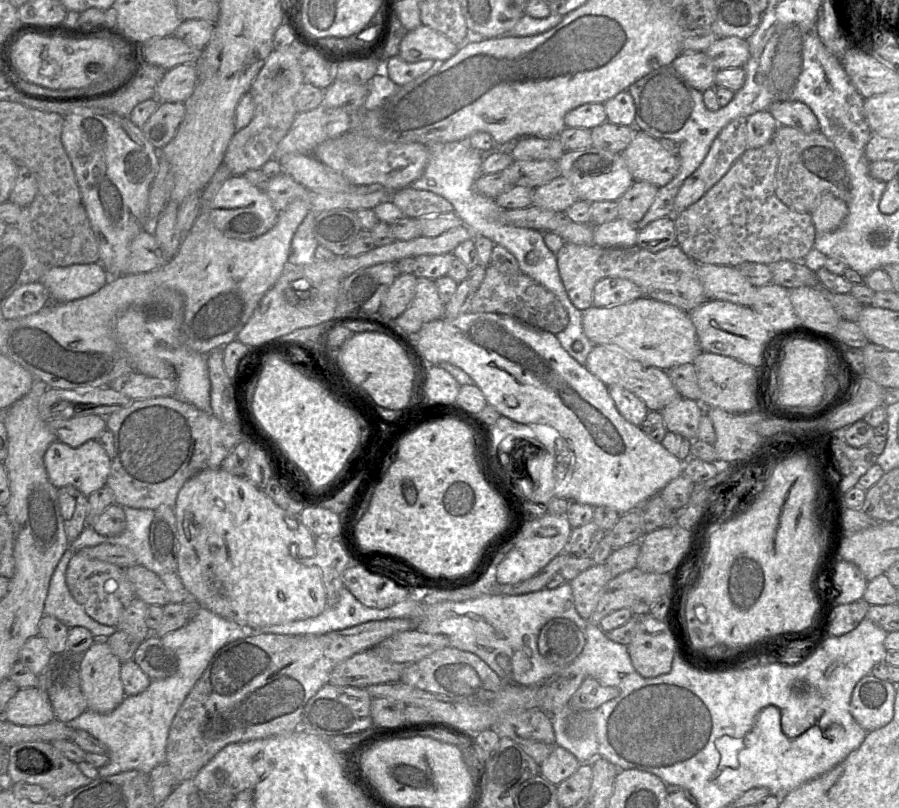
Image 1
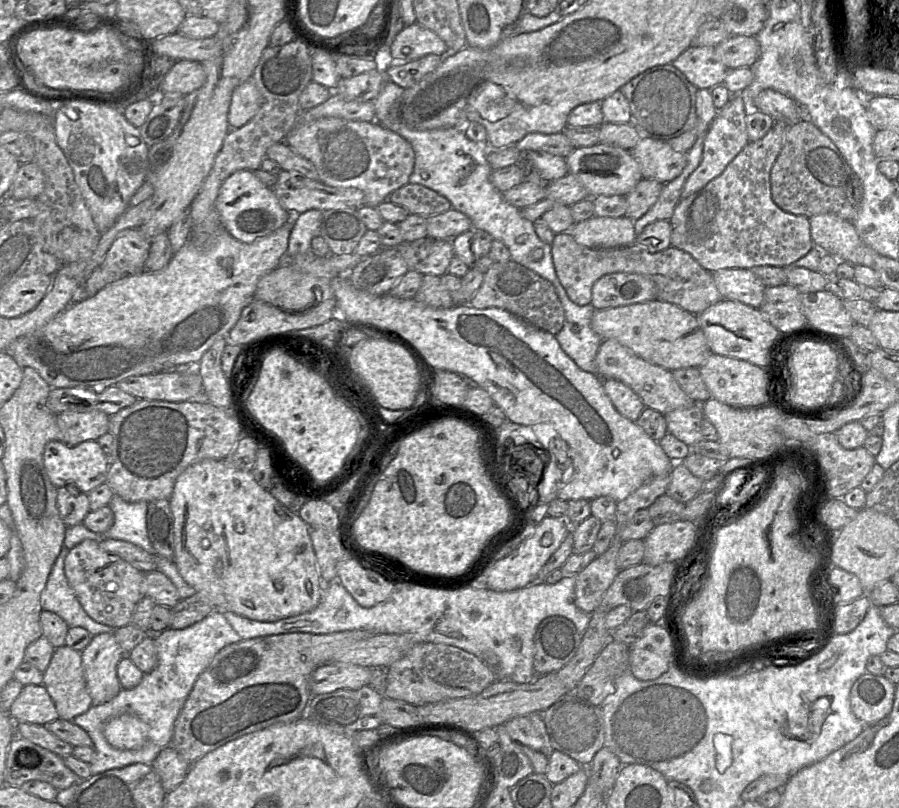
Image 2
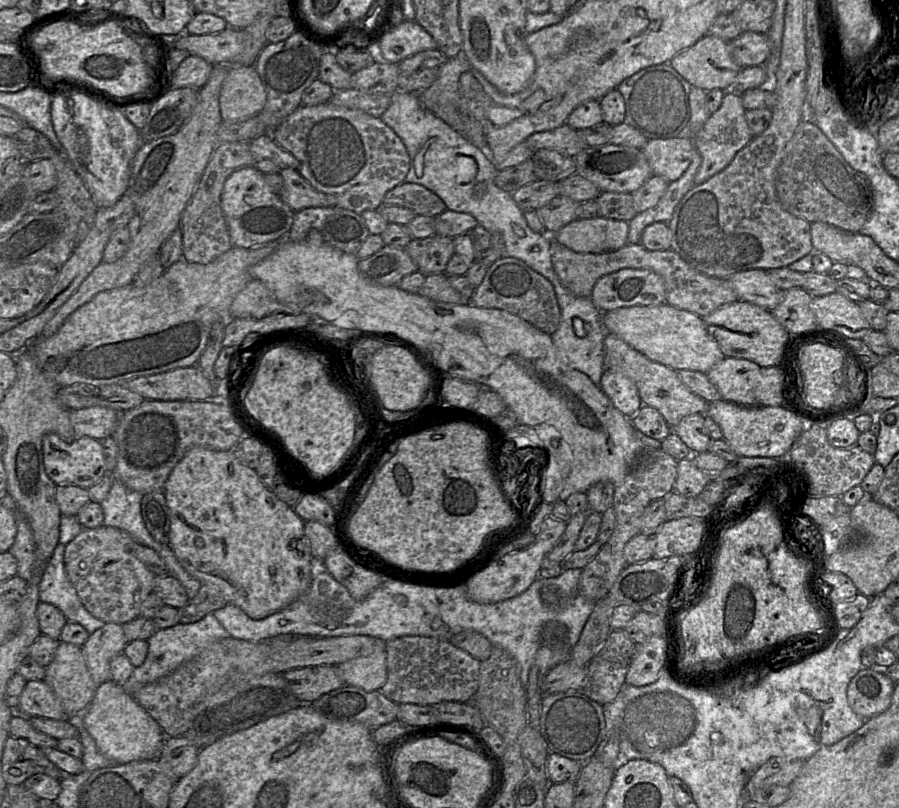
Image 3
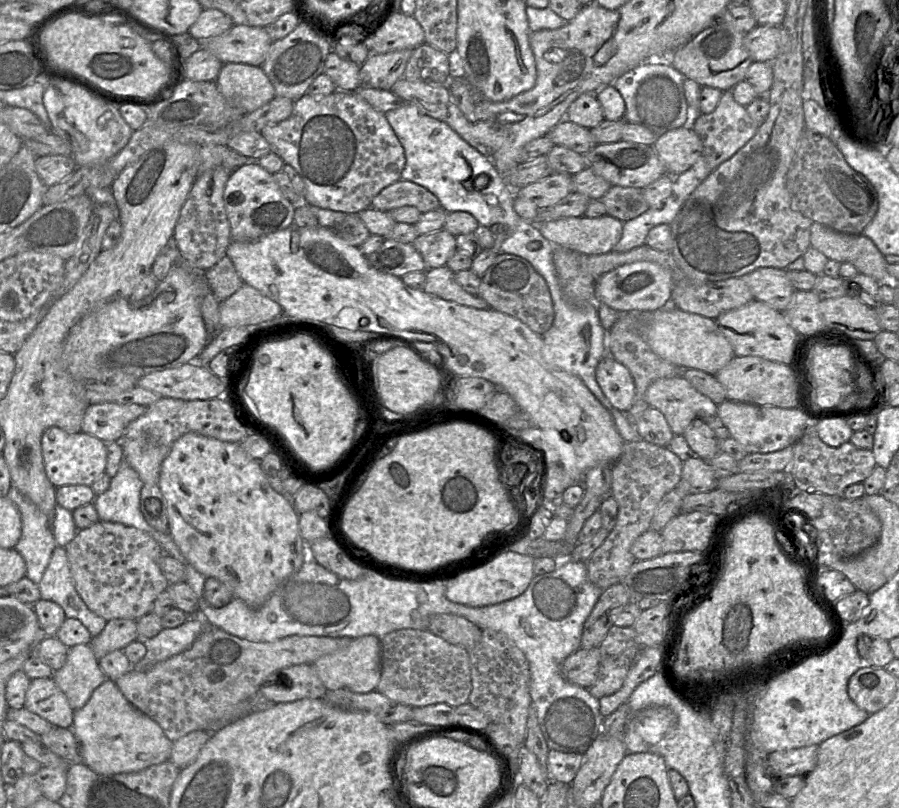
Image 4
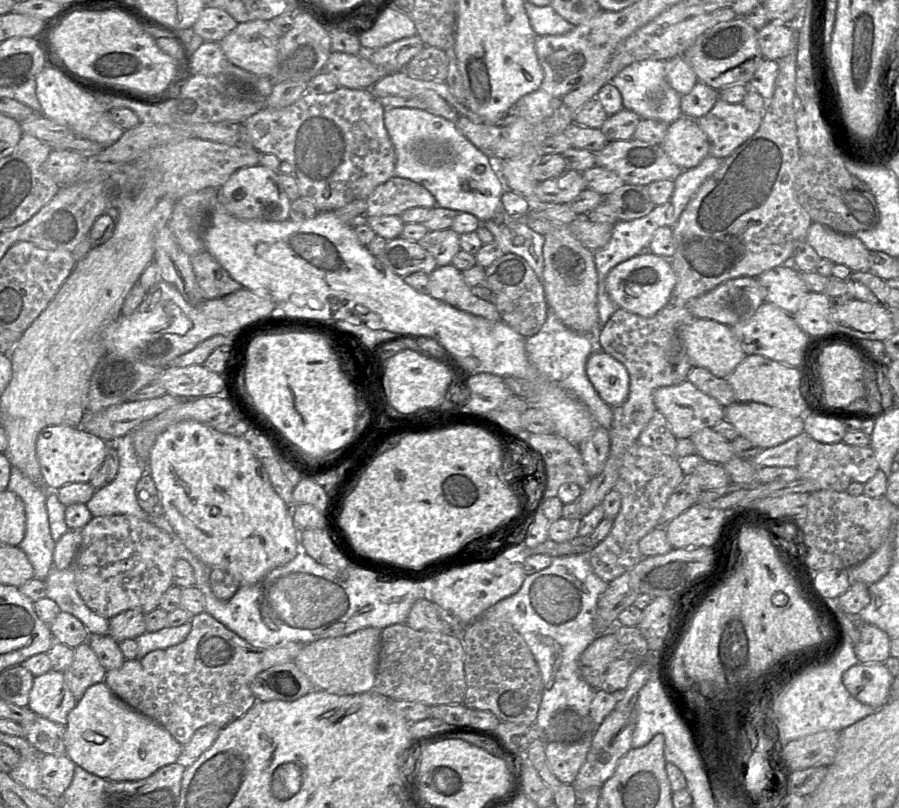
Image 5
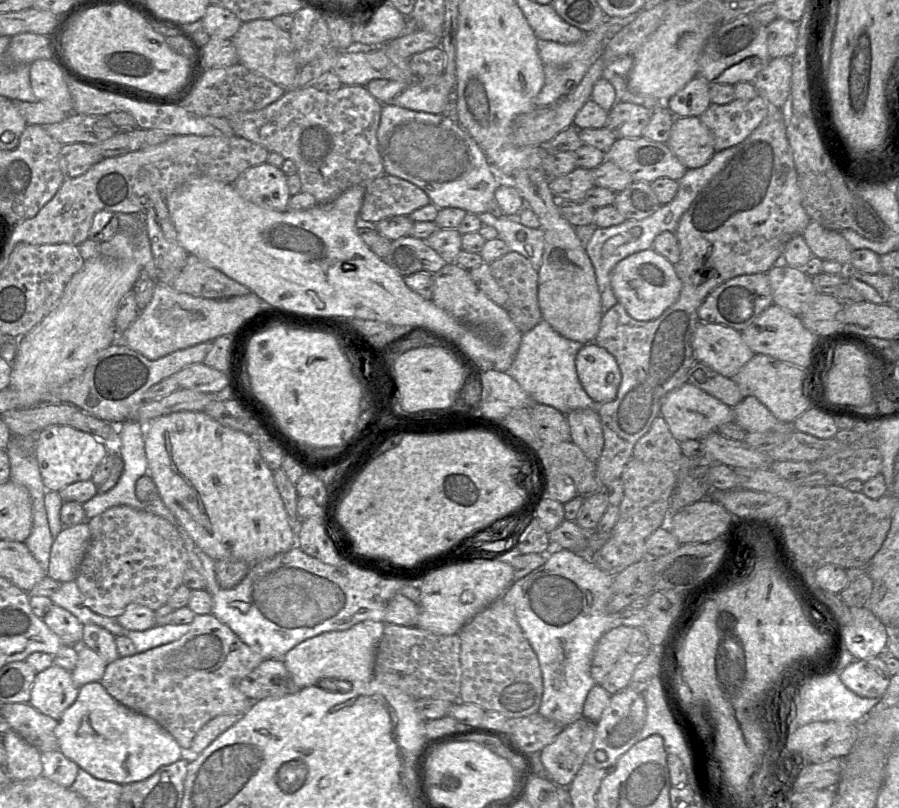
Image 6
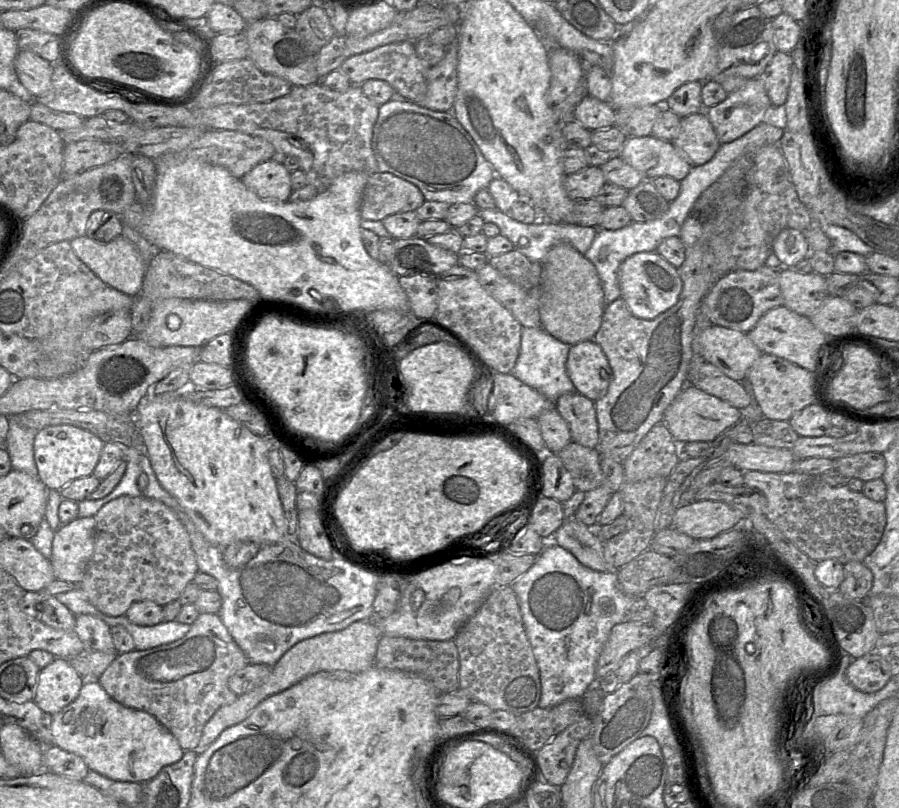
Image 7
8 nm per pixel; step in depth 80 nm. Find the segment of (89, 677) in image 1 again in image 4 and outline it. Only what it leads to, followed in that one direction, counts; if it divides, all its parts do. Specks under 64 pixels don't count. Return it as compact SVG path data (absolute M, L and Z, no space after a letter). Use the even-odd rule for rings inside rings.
M116 618L107 621L100 634L92 638L90 645L95 657L100 660L114 650L123 650L138 639L137 620Z

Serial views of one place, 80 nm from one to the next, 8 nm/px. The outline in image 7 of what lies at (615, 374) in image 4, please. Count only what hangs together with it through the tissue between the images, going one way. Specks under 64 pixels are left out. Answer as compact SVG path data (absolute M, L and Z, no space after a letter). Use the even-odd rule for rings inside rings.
M593 340L570 347L566 372L575 391L593 402L603 398L612 380L612 369L602 348Z

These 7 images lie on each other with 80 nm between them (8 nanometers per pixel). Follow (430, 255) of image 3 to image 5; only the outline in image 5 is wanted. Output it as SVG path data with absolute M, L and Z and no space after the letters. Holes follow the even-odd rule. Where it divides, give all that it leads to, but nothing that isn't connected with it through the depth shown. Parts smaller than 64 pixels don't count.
M451 228L439 231L430 231L418 243L430 252L439 267L448 265L454 256L461 250L460 235Z

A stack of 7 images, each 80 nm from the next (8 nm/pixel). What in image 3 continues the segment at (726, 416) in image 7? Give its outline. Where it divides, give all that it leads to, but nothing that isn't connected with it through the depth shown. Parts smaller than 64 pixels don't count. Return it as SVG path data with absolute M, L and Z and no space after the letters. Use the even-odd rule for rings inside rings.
M606 333L604 337L604 356L605 368L620 372L631 379L638 389L643 405L656 408L671 428L675 427L685 416L706 413L709 403L692 392L682 382L677 371L650 360L616 334Z

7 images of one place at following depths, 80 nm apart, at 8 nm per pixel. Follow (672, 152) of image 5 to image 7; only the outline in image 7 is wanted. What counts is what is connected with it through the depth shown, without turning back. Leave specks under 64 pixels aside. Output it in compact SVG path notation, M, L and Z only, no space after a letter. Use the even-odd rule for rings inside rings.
M705 110L682 117L679 132L672 143L693 166L702 165L710 161L721 145Z

